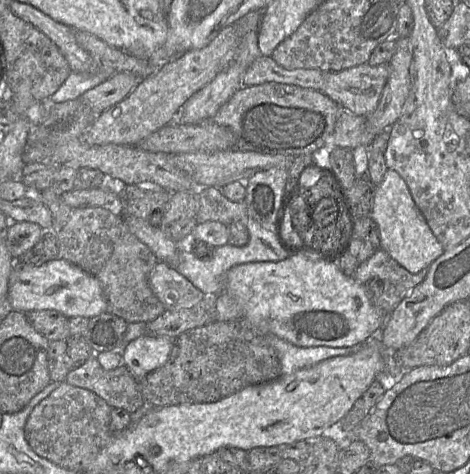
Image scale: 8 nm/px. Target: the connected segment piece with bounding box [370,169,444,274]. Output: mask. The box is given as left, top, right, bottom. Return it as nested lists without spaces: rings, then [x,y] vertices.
[[[388,169],[380,184],[374,188],[371,218],[378,226],[381,248],[412,274],[429,267],[444,252],[416,206],[404,179]]]

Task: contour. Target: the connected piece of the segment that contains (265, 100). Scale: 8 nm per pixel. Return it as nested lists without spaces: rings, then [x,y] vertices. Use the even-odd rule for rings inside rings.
[[[266,82],[239,89],[218,110],[211,121],[231,130],[235,138],[232,150],[286,156],[312,155],[328,142],[328,138],[334,132],[341,110],[344,109],[321,91],[283,83]]]

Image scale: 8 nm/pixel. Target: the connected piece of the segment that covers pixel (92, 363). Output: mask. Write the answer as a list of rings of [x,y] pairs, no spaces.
[[[96,354],[83,365],[72,368],[65,381],[71,386],[91,391],[112,408],[123,409],[129,414],[144,405],[139,380],[128,368],[122,364],[114,370],[104,370]]]

